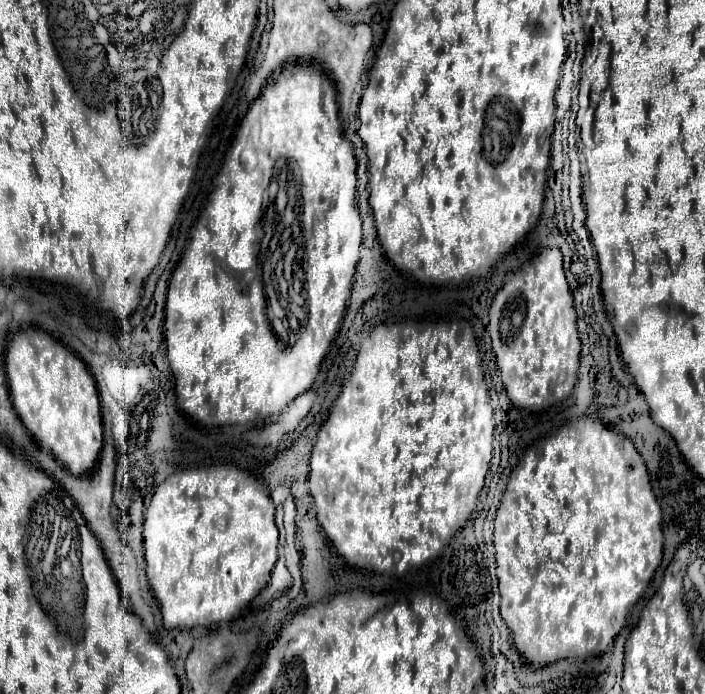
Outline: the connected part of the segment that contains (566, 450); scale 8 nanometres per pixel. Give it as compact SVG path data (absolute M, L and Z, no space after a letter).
M580 417L580 419L578 419L578 423L568 425L566 429L558 429L558 433L556 433L556 435L550 435L550 437L546 437L546 439L538 441L538 443L532 443L532 445L524 451L524 455L520 457L518 465L512 469L510 479L508 479L508 485L506 485L506 491L504 491L502 501L500 501L500 507L498 507L498 511L496 511L492 517L487 516L486 518L494 518L494 545L496 545L496 565L498 565L498 567L496 567L496 575L498 575L500 595L502 595L500 613L502 613L502 617L504 617L504 621L506 621L506 625L508 625L510 633L512 633L512 641L514 641L516 649L524 655L524 659L526 659L532 667L542 667L544 663L550 663L550 661L556 661L556 659L564 659L564 657L588 659L588 657L592 657L592 655L602 655L602 653L606 651L608 643L610 643L610 641L620 633L620 629L624 627L624 621L626 621L626 617L628 617L628 613L630 613L632 605L642 597L642 593L644 593L644 589L646 589L648 581L652 579L654 571L658 569L658 565L660 565L660 561L662 561L662 543L664 543L664 537L662 537L662 511L660 511L660 505L656 503L656 497L652 495L652 487L650 487L650 479L648 479L648 471L646 471L646 467L644 467L644 461L642 461L640 453L636 451L634 443L630 441L630 437L626 437L626 435L622 437L622 433L620 433L620 431L616 431L616 429L612 429L612 427L608 427L608 425L604 425L604 423L598 423L598 421L596 421L596 419L592 419L592 417Z

